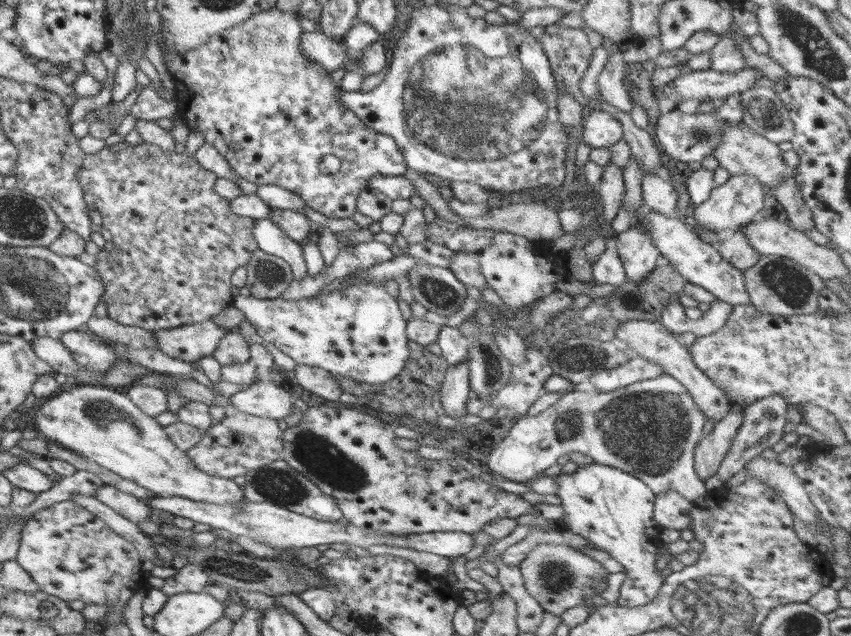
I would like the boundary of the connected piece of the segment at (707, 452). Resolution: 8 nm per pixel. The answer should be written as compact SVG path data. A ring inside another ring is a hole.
M734 408L722 420L717 421L713 430L696 444L694 468L704 483L718 473L742 421L743 412L740 408Z

